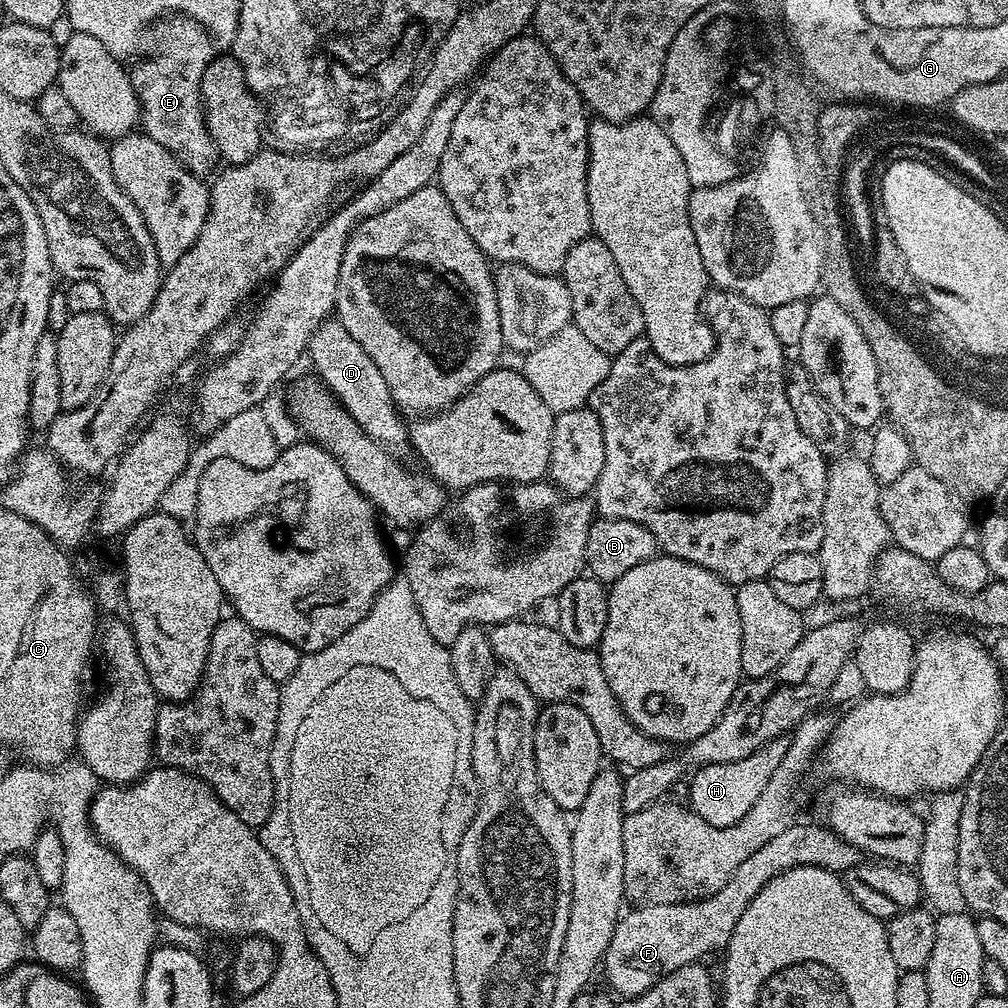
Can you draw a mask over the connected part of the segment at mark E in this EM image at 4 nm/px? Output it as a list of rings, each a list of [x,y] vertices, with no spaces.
[[[165,15],[155,28],[156,49],[152,56],[130,68],[132,85],[140,99],[139,123],[144,135],[166,146],[166,150],[170,150],[170,154],[174,154],[174,158],[181,160],[191,172],[205,174],[211,170],[212,163],[217,163],[218,153],[204,121],[200,83],[206,66],[217,55],[217,45],[212,35],[188,16]]]

